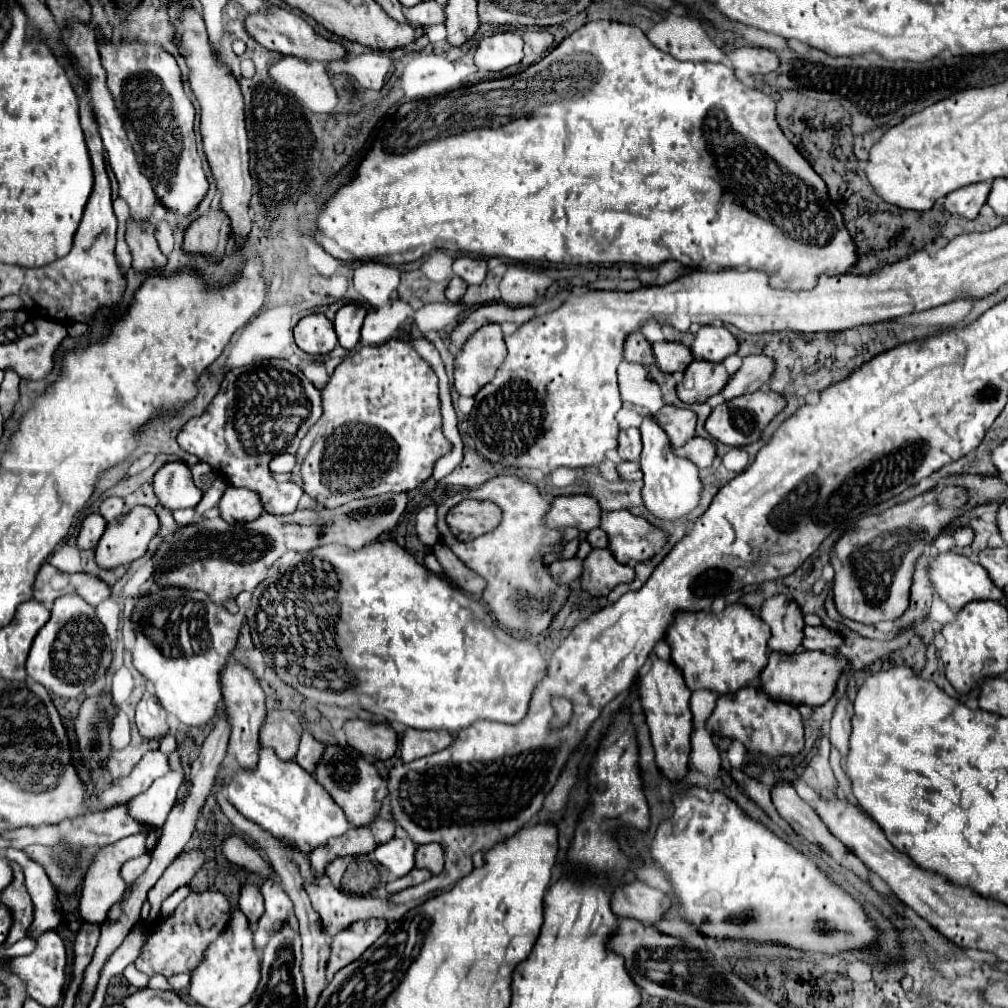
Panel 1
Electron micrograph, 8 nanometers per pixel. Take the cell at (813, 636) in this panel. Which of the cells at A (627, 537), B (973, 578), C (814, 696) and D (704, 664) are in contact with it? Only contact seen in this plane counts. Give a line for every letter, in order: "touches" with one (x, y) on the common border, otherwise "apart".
A: apart
B: apart
C: touches (817, 650)
D: apart

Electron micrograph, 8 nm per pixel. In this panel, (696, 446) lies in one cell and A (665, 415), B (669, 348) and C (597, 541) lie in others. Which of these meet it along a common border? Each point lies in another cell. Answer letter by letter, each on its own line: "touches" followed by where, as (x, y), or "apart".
A: touches (684, 443)
B: apart
C: apart

